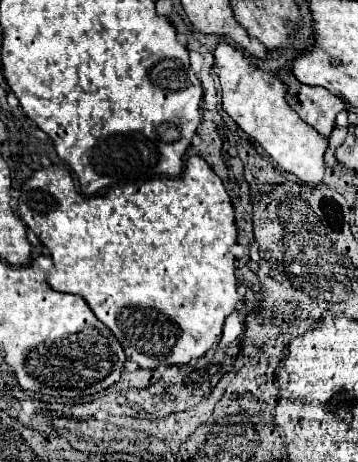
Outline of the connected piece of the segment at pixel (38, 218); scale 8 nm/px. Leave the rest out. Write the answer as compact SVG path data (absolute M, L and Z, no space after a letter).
M193 155L185 161L185 169L179 177L155 177L155 179L149 179L147 183L139 183L139 185L113 187L113 189L107 189L105 193L93 195L93 197L83 197L81 193L75 191L75 183L73 183L65 165L51 165L51 167L35 171L23 183L21 197L19 197L19 203L17 203L17 211L19 211L19 217L27 223L27 227L39 237L39 241L51 253L53 269L47 277L47 283L55 291L75 293L75 295L83 297L87 301L87 305L91 307L91 311L95 313L95 317L103 325L107 325L111 329L111 333L117 337L117 341L121 343L121 347L125 351L125 357L129 361L135 361L143 369L157 369L159 365L185 365L191 359L197 359L197 357L205 355L205 351L209 351L213 345L219 343L223 321L235 311L237 303L241 301L241 297L237 293L235 257L229 251L235 245L235 239L237 239L235 213L233 213L233 207L231 207L231 199L229 199L229 195L227 195L227 191L221 183L221 179L197 155Z

